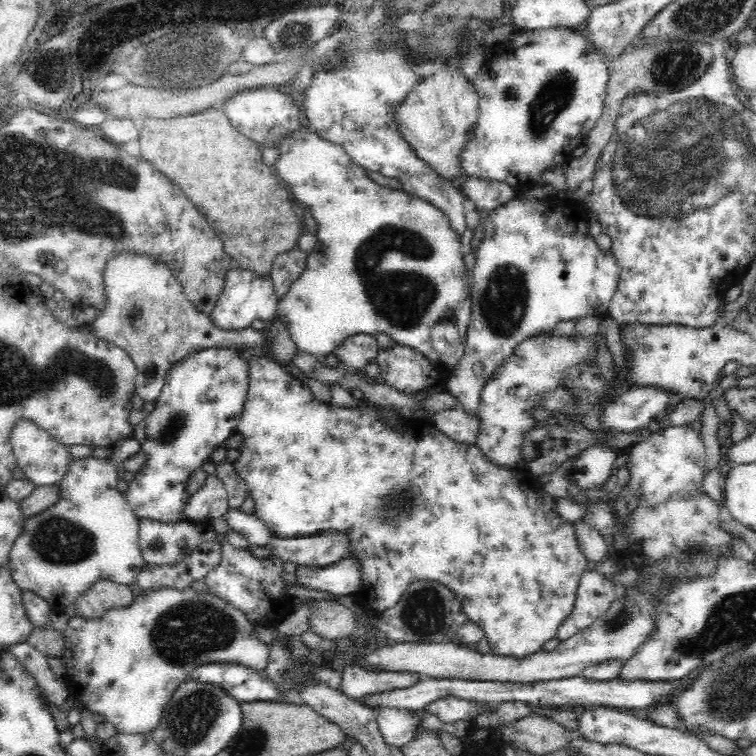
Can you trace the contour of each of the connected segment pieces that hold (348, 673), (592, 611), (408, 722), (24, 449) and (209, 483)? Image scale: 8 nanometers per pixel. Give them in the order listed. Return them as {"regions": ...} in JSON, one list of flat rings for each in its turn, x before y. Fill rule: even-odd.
{"regions":[[[345,662,341,672,342,682,338,691,357,700,367,694,381,693,394,689,408,688,423,679,418,673,397,673,388,671,369,671,359,664]],[[590,568,584,571,578,582,575,606,556,630,556,638,566,640,588,628,598,616,606,613,617,597,614,588,615,584,604,578,599,571]],[[380,708,375,716,378,728,388,747,402,749,414,738,419,720,412,713,416,710,400,710,399,708]],[[20,421,10,435,13,453,16,456,18,469,26,475,26,479,34,483,36,487,56,485,68,472,68,466,72,462,69,448,52,439,52,435,39,429,30,421]],[[207,476,197,494,189,496,184,520,200,526,208,526,213,518,224,516,229,510,228,492,217,476]]]}

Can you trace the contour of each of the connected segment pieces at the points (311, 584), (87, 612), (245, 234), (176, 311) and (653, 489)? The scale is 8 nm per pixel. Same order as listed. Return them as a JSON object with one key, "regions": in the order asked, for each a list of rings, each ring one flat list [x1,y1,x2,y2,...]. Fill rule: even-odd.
{"regions":[[[348,556,340,562,317,569,298,565,295,578,299,586,331,592,344,601,361,586,360,569,357,568,356,561]],[[102,580,94,582,76,600,75,609,82,618,100,618,114,607,128,607,135,596,125,584]],[[208,108,174,124,146,120,140,142,142,156,180,186,186,198,223,240,223,249,233,258,235,266,268,279,274,258,292,250,304,233,302,222,298,222,292,212,286,188,282,188,272,176,272,170,262,162,261,147,236,132,222,110]],[[122,253,103,270,107,305,89,325,106,342,114,342,133,360,137,370,135,393,143,402,154,402,160,395,172,365,196,351,207,348,236,349,248,354,270,345,265,331,246,327,240,330,218,328,186,296,176,276,162,262,148,255]],[[690,425,668,426,653,433,649,439,637,442,625,448,629,452,624,468,630,473,628,486,624,488,624,497,630,493,640,498,640,506,657,506,664,503,670,495,681,491,703,490,705,474,704,443,700,431]]]}

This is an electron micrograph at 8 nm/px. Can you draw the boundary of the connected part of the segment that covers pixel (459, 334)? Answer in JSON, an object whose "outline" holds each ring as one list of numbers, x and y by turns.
{"outline":[[307,123,303,124,297,131,292,136,286,136,286,138,282,138,278,142,278,158,273,164,273,168,277,170,277,176,288,185,290,194,298,202,302,202,302,204,306,204,310,208,313,220,318,223,318,230,315,234,318,237,317,243,306,257,306,268,296,282,292,284,292,287,288,289,288,292,279,299,277,308,276,319,280,319,290,331,292,340,297,346,296,350,324,357,336,350,348,336,354,336,354,334,375,335,384,332,399,345,414,349,414,351,424,355,429,361,440,363,447,369,456,366,464,354,467,328,471,317,469,293,471,276,464,265,467,256,462,250,461,236,452,230,452,227,448,224,448,217,440,209,436,208,436,205,414,197,406,193,406,191,389,189,378,185,366,175,368,170,352,161,352,158,348,156,344,148,320,138]]}

